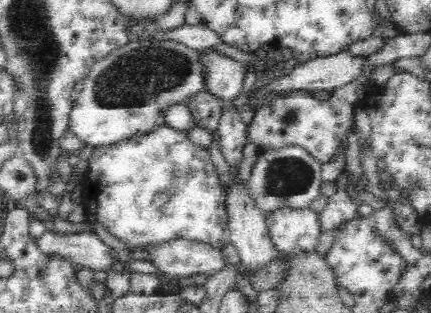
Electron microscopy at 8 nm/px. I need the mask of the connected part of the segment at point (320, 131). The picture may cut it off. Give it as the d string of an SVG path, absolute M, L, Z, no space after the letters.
M349 82L332 91L330 98L323 101L307 91L291 91L285 97L281 95L271 103L255 109L252 121L248 125L247 141L257 145L259 154L299 146L319 164L329 163L339 153L341 143L349 139L353 131L355 111L362 106L356 91L357 85Z

